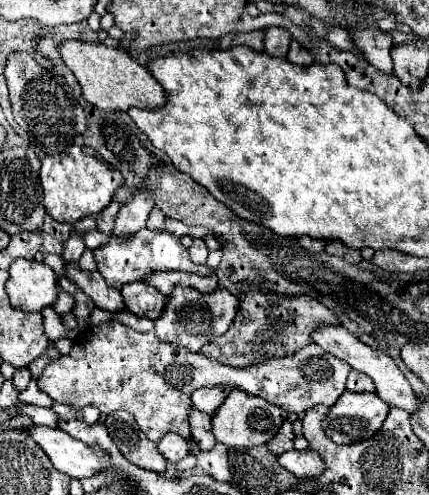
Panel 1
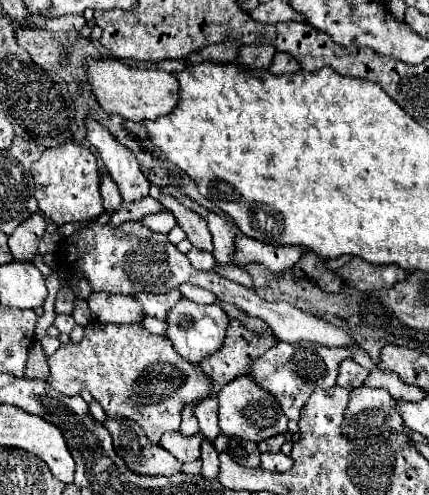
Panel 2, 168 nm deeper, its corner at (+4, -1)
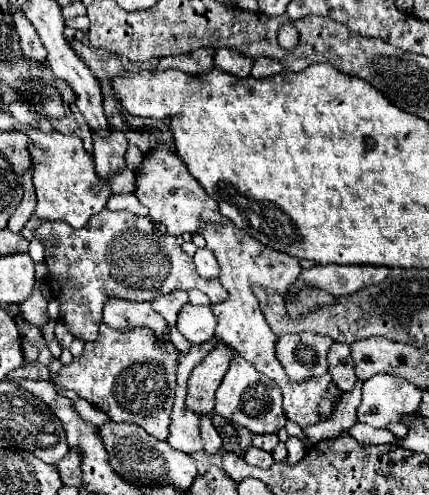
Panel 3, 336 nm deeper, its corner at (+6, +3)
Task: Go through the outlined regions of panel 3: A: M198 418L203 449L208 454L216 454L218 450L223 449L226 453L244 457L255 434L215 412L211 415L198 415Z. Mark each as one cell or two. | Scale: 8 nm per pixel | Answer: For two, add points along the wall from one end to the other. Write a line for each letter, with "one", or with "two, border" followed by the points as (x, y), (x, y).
A: two, border (211, 415), (211, 423), (220, 436), (222, 448)

